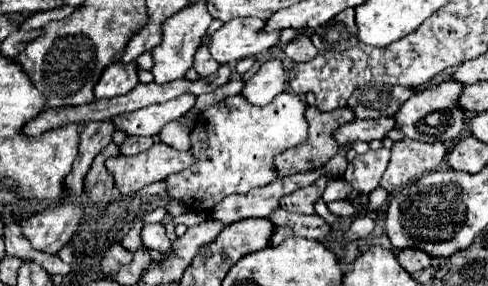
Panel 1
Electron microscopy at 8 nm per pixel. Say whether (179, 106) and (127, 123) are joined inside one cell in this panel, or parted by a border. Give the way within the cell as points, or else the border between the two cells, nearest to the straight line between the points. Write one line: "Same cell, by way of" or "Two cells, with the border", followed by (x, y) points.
Same cell, by way of (134, 121)

